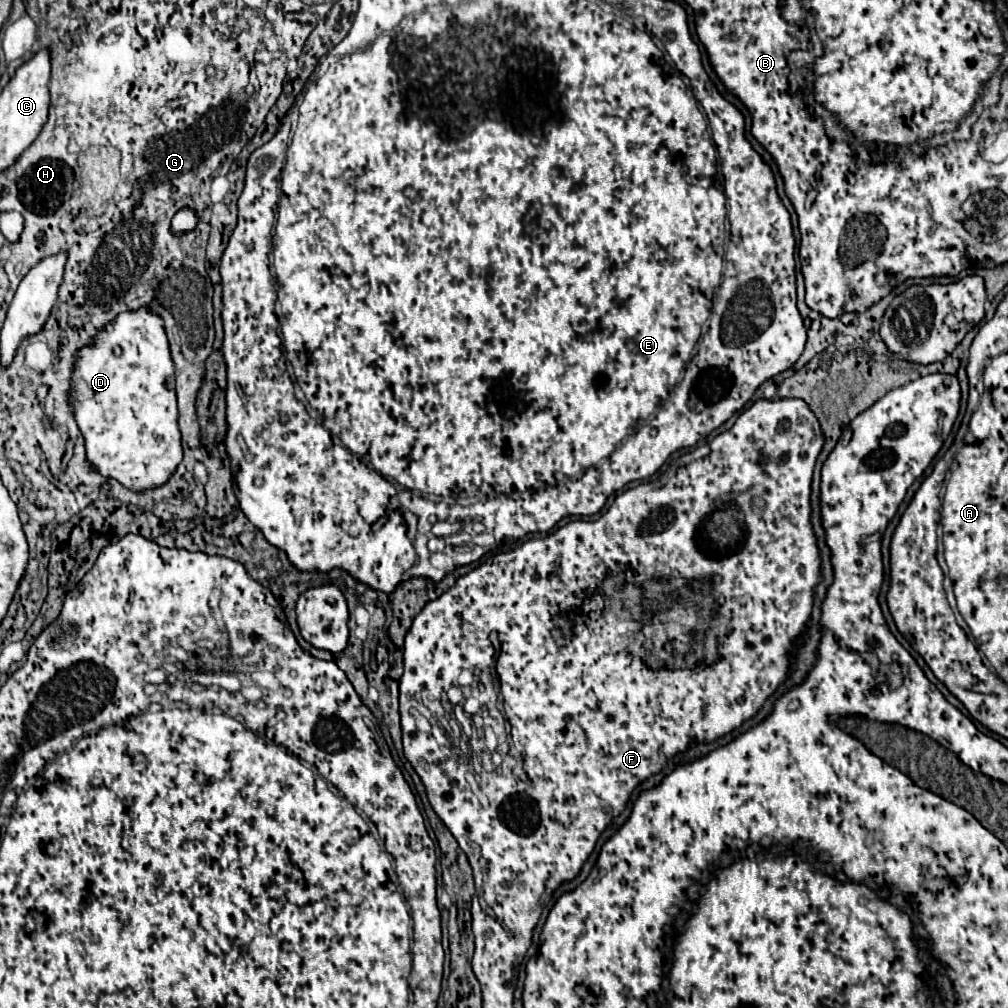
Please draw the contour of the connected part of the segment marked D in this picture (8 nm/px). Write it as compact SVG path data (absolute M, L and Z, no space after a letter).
M147 308L137 312L123 312L113 322L113 332L105 330L95 338L95 344L79 350L75 372L71 378L71 402L75 406L75 420L85 436L87 460L109 478L119 480L125 488L141 492L161 486L179 466L181 434L177 426L177 400L175 400L175 372L169 354L163 320Z

